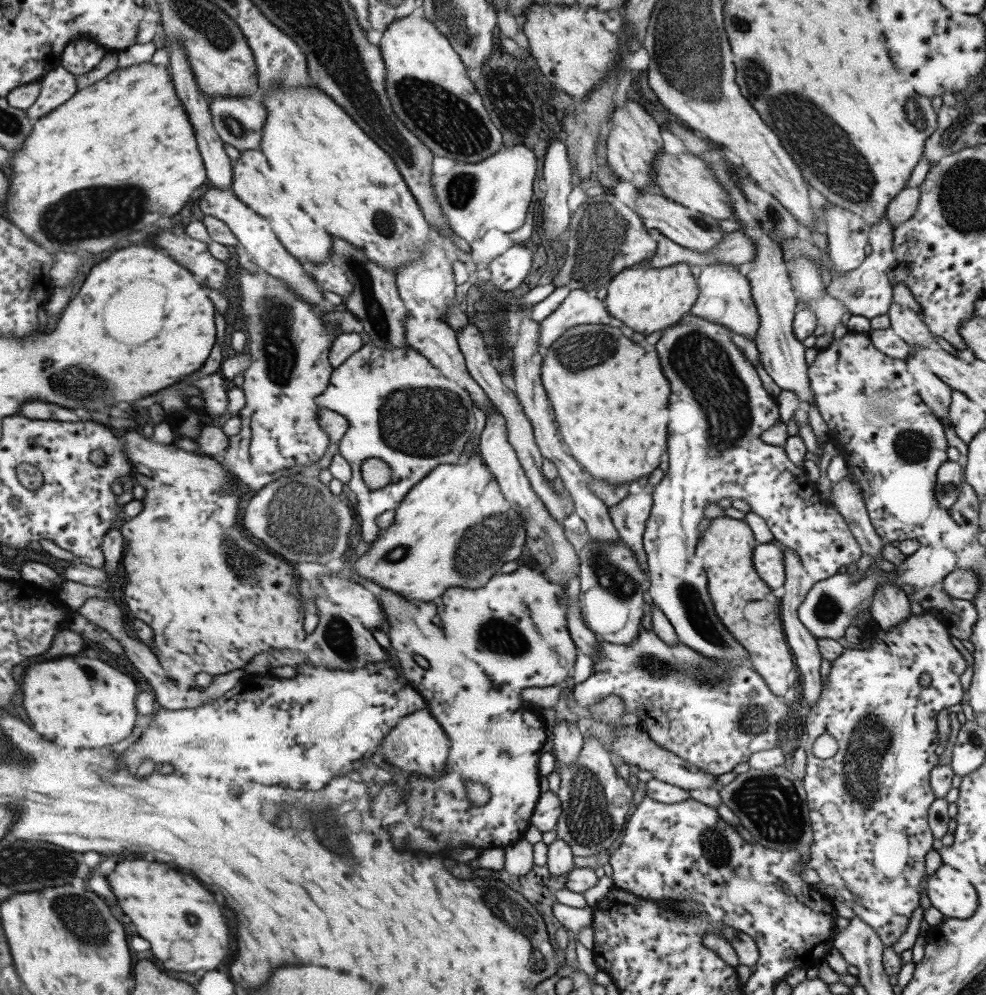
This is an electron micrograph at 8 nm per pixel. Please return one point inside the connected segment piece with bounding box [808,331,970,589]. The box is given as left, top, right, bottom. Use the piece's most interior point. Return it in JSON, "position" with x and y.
{"position":[894,445]}

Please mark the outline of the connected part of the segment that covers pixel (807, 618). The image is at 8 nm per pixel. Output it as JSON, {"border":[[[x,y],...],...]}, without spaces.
{"border":[[[870,567],[865,570],[865,574],[836,573],[815,582],[812,588],[804,597],[803,603],[798,609],[800,622],[812,633],[814,638],[830,638],[830,640],[844,640],[844,632],[862,612],[870,609],[871,604],[881,582],[879,576]]]}

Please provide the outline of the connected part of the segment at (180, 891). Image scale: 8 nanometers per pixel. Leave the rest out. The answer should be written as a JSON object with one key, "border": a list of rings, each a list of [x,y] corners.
{"border":[[[124,860],[106,878],[116,894],[118,906],[138,928],[138,934],[150,942],[154,956],[164,968],[178,972],[216,970],[234,954],[232,934],[224,924],[222,906],[214,902],[212,894],[190,872],[146,860]]]}

